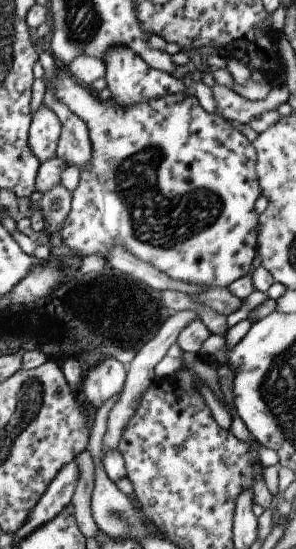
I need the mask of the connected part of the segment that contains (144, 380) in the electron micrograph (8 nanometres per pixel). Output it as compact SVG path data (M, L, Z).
M190 309L174 312L162 323L156 335L154 335L150 341L147 341L139 350L136 350L136 355L132 357L132 360L126 366L126 377L120 396L116 399L116 403L110 407L108 416L106 417L106 431L104 431L104 435L102 435L102 455L108 453L108 451L112 451L112 449L116 449L116 445L118 445L120 439L120 433L122 433L122 429L126 427L126 421L128 421L129 417L132 417L132 413L136 411L138 401L140 401L144 389L156 378L152 370L154 369L154 365L164 357L168 346L175 342L178 333L180 333L190 321L194 321L194 319L198 319L198 317L196 317L196 313L192 313Z

